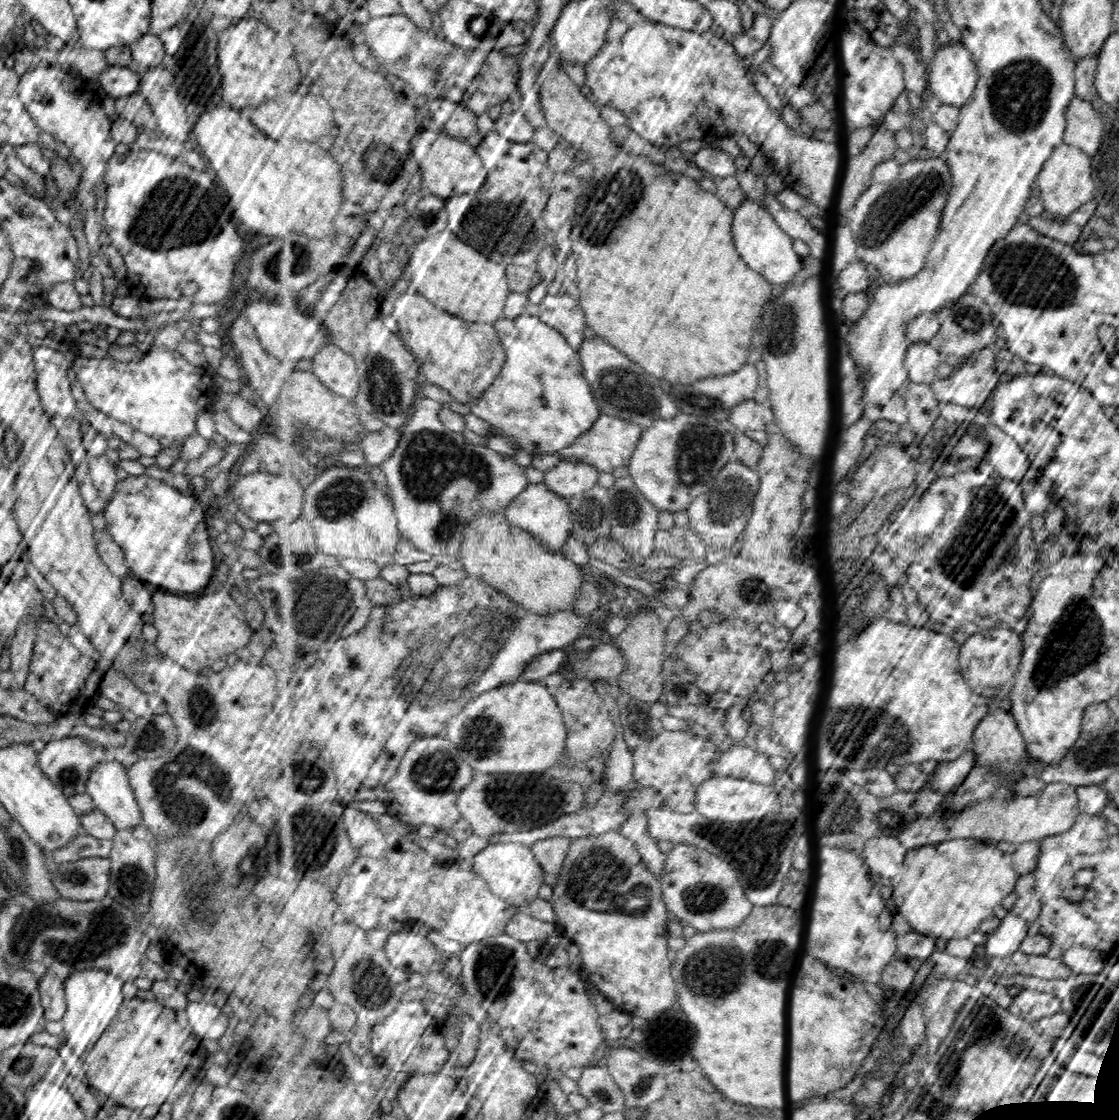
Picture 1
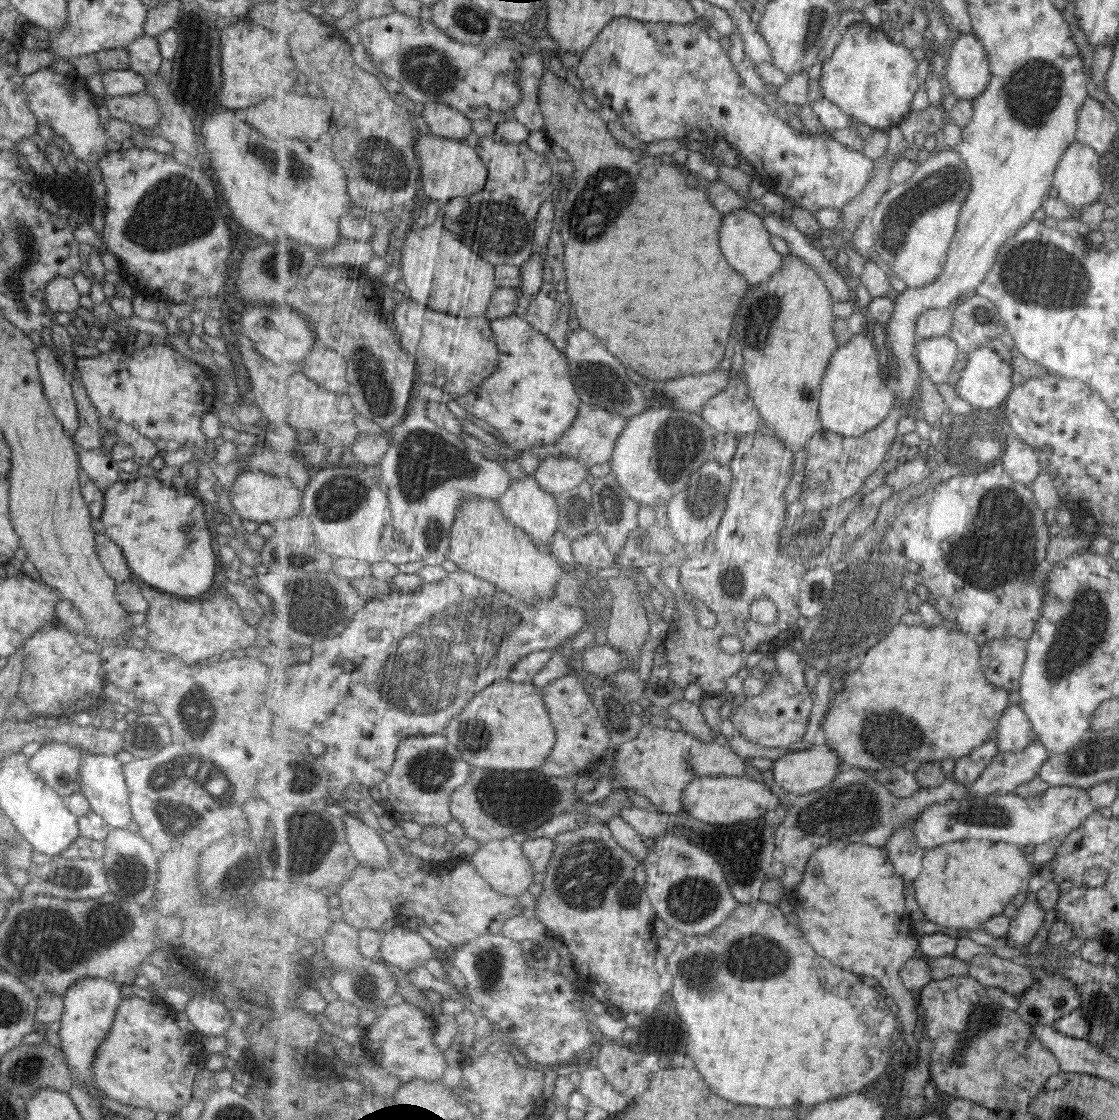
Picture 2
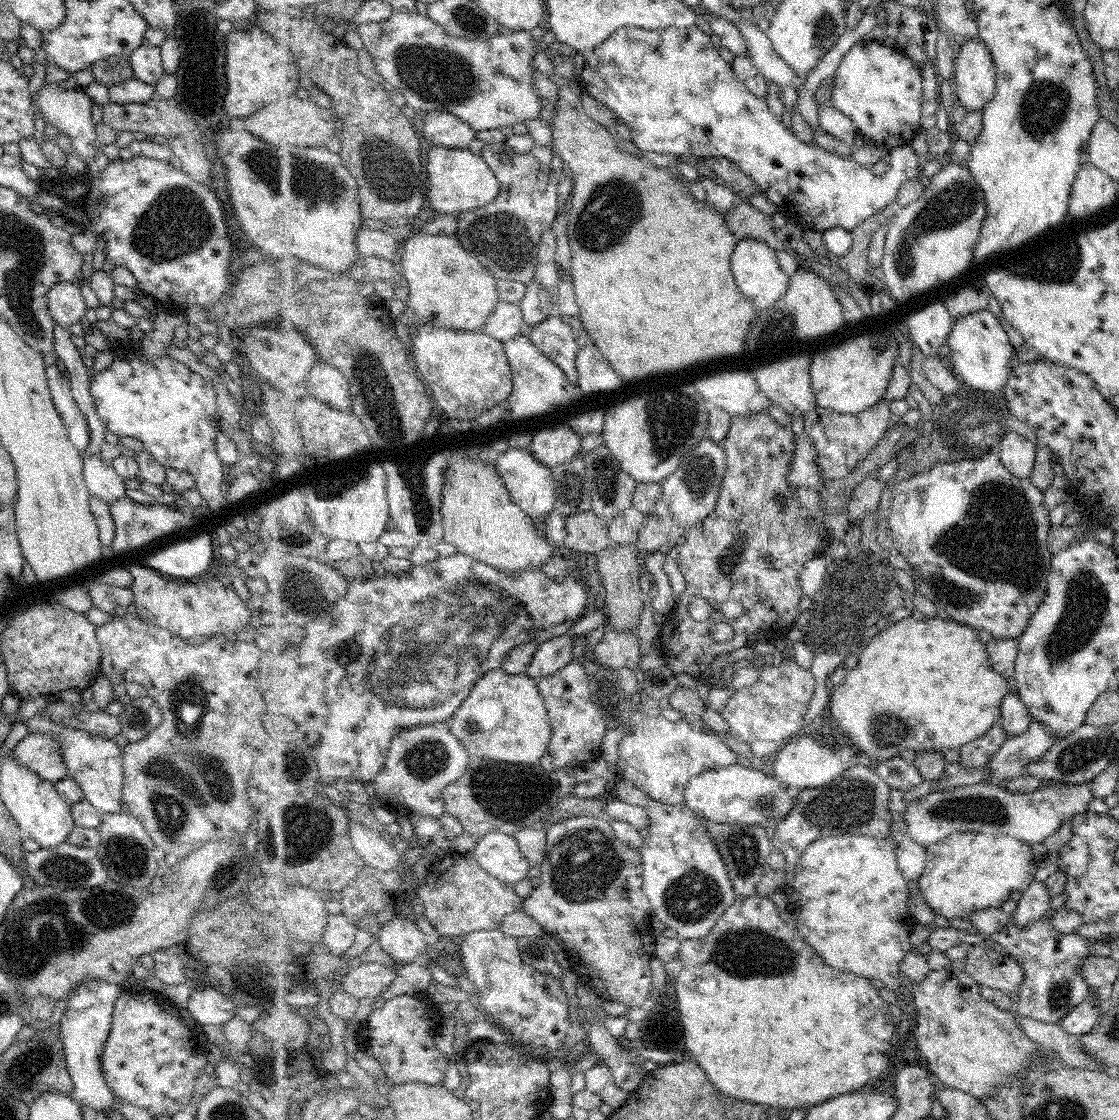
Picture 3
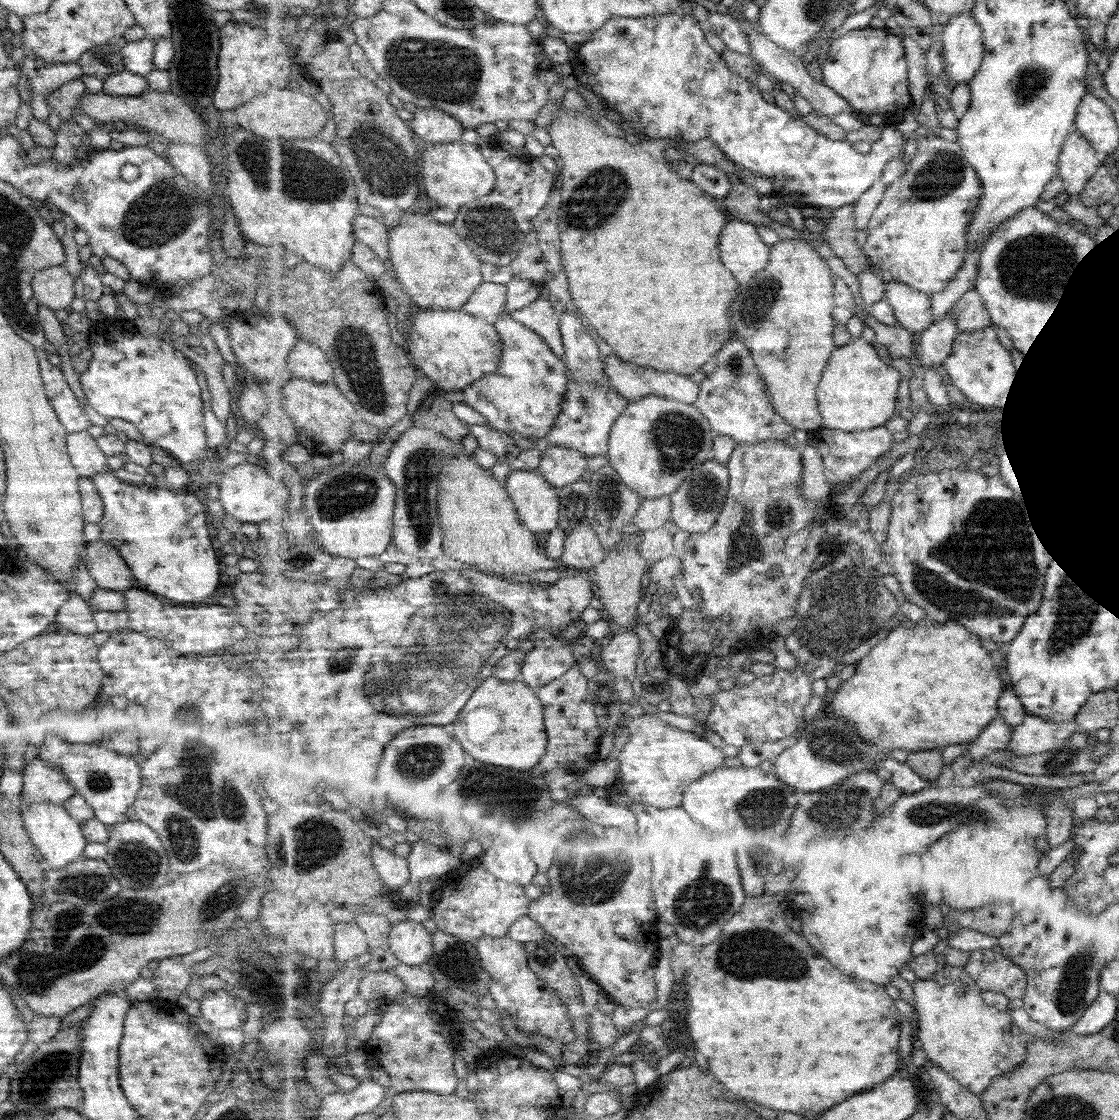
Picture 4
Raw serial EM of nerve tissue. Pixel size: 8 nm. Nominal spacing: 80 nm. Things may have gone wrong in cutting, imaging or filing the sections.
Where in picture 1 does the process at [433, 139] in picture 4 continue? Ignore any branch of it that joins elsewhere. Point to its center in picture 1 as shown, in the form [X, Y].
[452, 118]

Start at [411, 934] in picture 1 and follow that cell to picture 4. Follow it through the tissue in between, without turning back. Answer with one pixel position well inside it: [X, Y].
[412, 942]

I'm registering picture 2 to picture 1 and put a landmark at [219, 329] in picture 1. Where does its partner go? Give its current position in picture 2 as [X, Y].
[216, 329]

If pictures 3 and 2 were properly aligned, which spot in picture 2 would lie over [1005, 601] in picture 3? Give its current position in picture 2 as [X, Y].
[1008, 608]

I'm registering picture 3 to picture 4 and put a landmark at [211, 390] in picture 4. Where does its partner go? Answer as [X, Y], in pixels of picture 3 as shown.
[225, 409]

